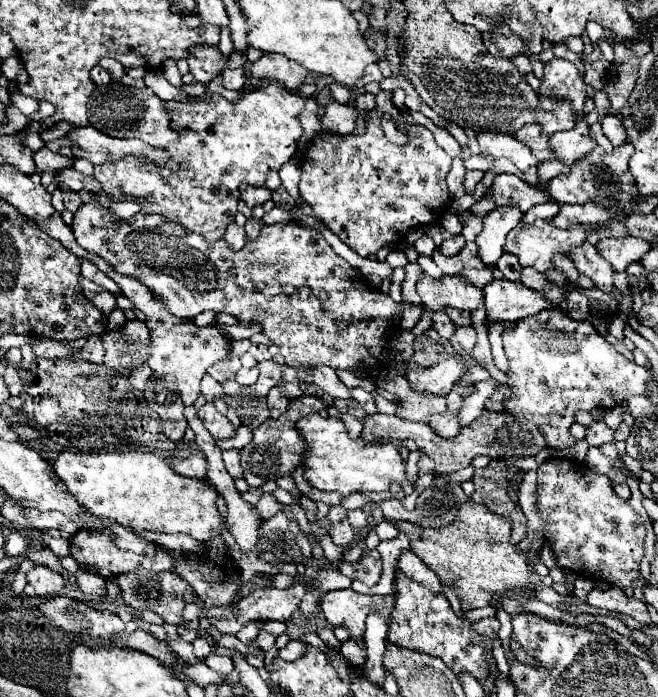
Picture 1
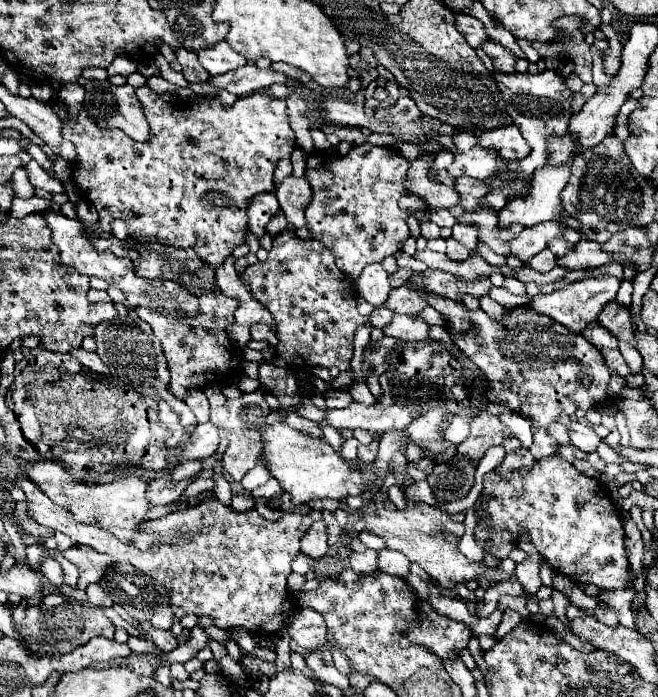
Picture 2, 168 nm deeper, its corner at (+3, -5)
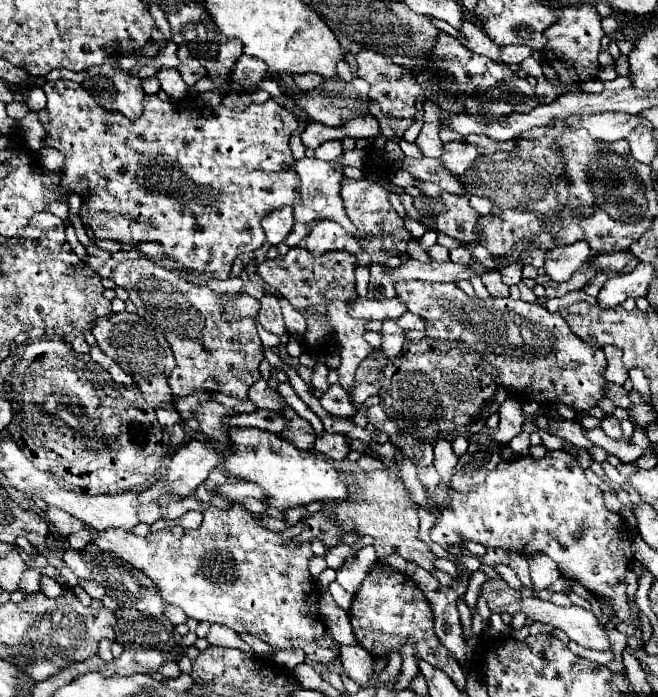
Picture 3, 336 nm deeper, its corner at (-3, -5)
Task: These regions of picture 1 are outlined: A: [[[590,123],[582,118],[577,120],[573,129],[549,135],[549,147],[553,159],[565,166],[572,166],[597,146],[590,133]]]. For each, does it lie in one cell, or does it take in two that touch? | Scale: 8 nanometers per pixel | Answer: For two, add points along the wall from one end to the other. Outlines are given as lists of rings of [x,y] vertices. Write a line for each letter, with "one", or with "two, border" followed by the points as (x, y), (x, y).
A: one

